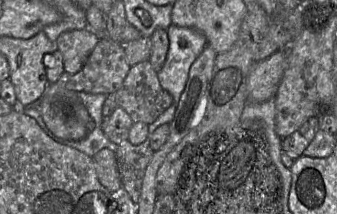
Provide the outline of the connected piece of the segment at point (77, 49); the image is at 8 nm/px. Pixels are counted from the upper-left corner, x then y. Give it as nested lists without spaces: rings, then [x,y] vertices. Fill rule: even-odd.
[[[90,29],[70,30],[60,34],[55,43],[57,51],[62,54],[65,72],[79,72],[98,41],[98,36]]]

